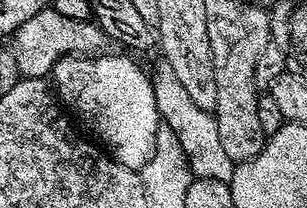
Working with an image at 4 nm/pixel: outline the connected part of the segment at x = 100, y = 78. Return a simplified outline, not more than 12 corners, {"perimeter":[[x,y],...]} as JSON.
{"perimeter":[[66,55],[51,87],[140,173],[162,123],[133,57]]}

